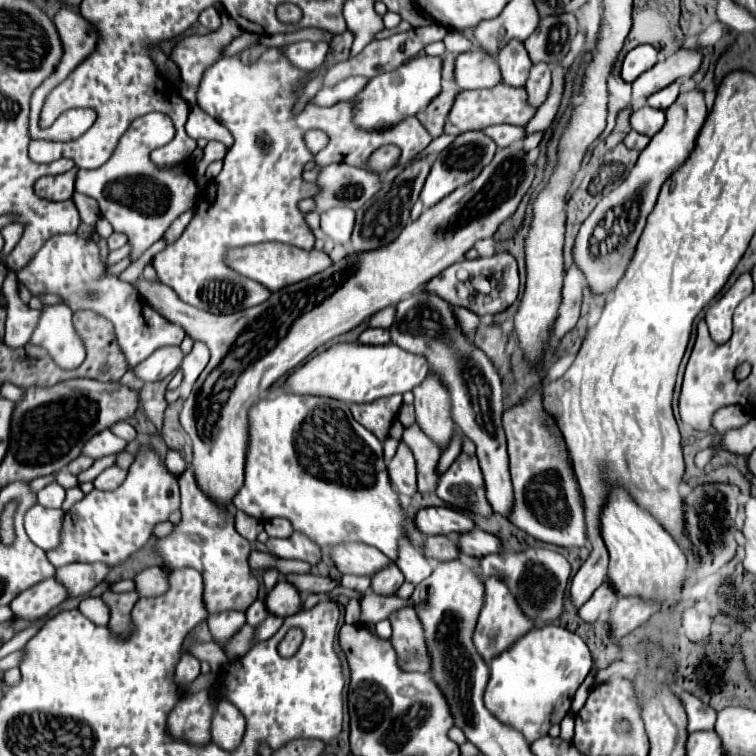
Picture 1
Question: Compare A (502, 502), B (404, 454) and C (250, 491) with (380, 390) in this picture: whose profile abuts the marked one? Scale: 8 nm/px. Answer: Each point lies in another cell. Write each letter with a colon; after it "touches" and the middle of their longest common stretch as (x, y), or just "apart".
A: touches (412, 352)
B: apart
C: touches (316, 395)

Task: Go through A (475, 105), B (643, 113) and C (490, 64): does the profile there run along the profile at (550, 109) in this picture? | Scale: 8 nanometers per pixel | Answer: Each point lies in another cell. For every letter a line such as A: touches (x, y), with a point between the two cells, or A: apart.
A: touches (532, 116)
B: apart
C: apart

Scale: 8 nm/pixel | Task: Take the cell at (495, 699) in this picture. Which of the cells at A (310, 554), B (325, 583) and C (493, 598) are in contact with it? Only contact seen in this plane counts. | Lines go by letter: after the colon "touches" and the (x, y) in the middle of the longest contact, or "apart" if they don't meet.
A: apart
B: apart
C: touches (513, 645)

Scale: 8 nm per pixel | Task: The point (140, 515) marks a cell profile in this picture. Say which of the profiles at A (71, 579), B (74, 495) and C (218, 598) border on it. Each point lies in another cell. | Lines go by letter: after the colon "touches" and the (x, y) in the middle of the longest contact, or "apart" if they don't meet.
A: touches (85, 562)
B: touches (75, 503)
C: touches (179, 492)

